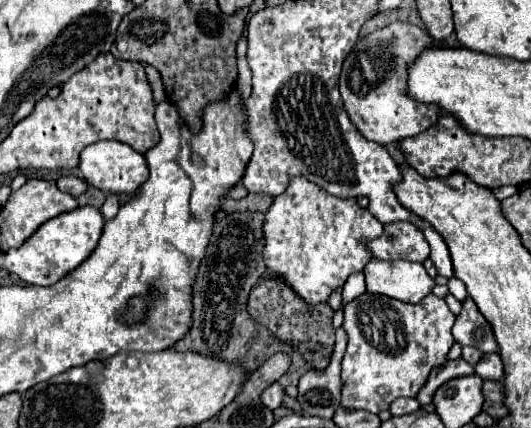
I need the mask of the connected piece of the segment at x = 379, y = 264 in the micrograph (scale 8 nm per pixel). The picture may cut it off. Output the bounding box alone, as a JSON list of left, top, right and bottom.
[363,260,435,304]

